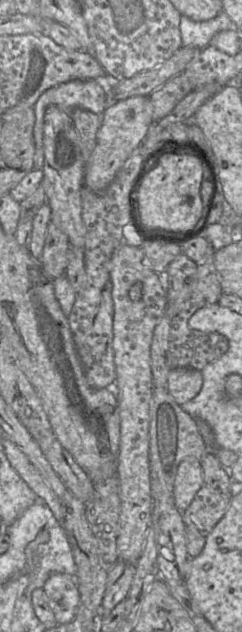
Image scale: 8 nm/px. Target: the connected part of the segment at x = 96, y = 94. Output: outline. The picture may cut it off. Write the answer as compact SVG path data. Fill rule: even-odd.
M73 80L47 89L33 106L35 115L33 170L42 170L44 164L43 124L45 109L48 106L54 105L68 112L81 108L102 115L111 103L106 81Z

